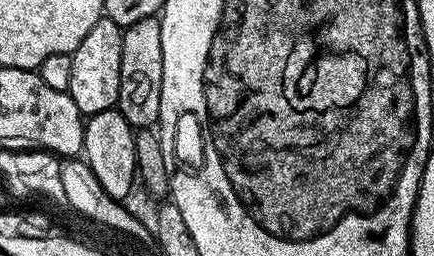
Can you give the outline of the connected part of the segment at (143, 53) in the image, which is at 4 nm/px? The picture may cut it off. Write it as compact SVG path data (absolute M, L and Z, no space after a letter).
M156 17L124 27L121 35L121 83L116 109L134 128L153 128L159 122L163 88L163 32Z

